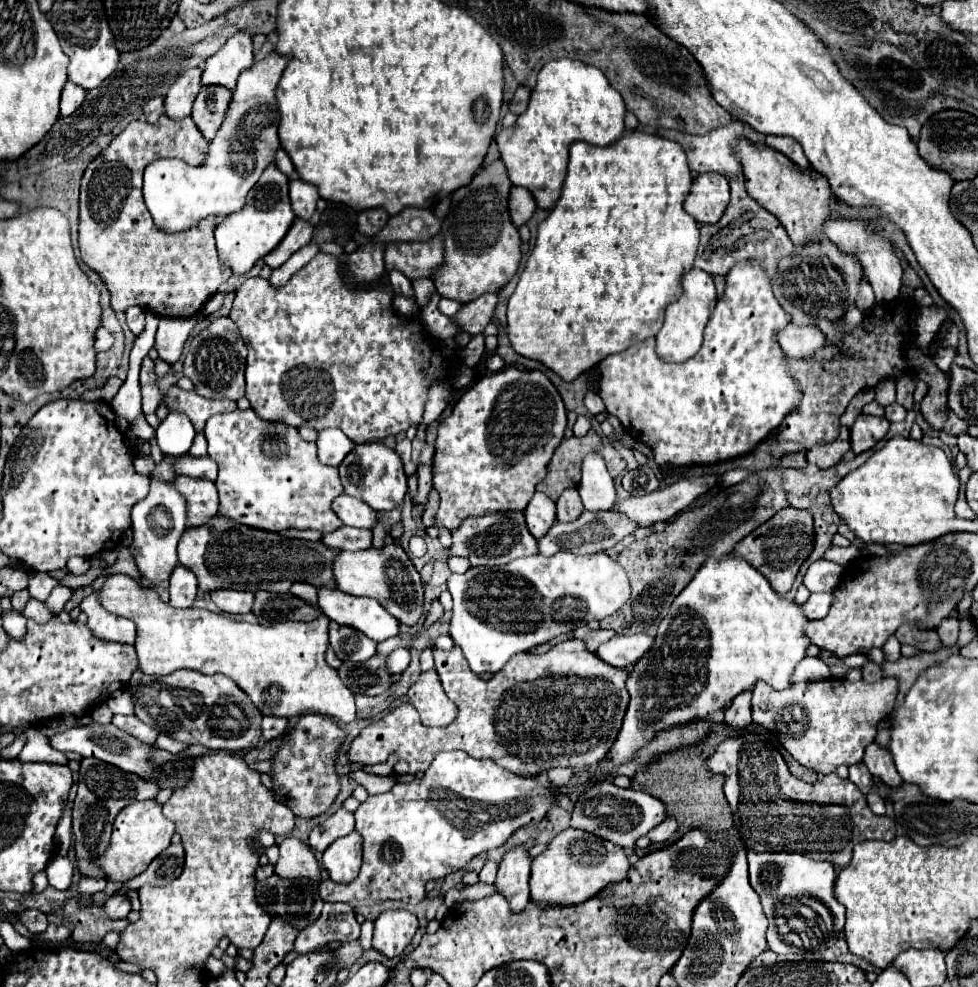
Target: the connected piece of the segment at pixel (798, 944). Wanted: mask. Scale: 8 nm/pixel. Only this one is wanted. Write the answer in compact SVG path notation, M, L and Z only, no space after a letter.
M749 851L747 853L749 857L749 879L751 879L751 887L757 891L757 895L761 897L761 903L763 903L763 909L765 909L765 915L769 917L769 929L767 929L767 943L769 943L769 949L775 951L775 953L805 953L805 951L825 951L829 949L841 935L843 931L843 925L845 925L845 907L833 897L833 883L835 883L835 867L829 863L829 861L815 861L807 855L801 855L801 853L755 853L755 851Z

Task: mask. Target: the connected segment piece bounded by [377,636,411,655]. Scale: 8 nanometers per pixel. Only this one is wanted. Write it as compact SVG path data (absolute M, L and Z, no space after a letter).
M395 636L378 643L377 653L388 655L389 653L397 649L397 647L407 647L408 649L410 649L411 645L408 644L406 641L402 640L399 636Z

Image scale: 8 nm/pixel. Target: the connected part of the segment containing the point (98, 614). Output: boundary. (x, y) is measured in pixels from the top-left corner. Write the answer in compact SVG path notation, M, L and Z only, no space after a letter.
M93 591L81 601L81 611L87 613L87 627L99 639L117 641L117 643L135 643L135 623L125 617L109 613L99 599L99 591Z

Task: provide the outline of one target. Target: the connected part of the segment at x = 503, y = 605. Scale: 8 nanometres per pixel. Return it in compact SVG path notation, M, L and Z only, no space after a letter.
M559 551L551 557L531 555L515 559L503 567L471 567L467 573L451 573L447 589L453 595L453 611L449 621L449 635L459 645L469 661L471 671L497 673L515 653L529 651L535 645L547 643L559 635L571 635L577 627L589 621L601 621L613 615L629 599L627 573L605 553L573 555Z

